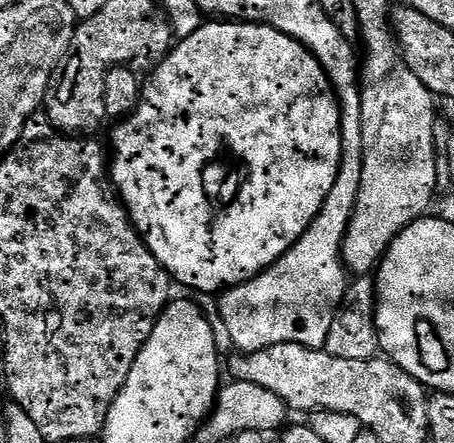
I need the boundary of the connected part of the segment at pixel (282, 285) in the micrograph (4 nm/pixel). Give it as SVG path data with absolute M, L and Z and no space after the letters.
M354 126L354 129L345 131L338 178L334 181L333 190L326 198L321 212L314 218L313 224L298 238L296 244L288 250L284 257L278 259L269 270L262 271L261 274L249 278L238 286L229 287L217 299L217 301L219 300L218 314L222 317L222 326L226 329L231 344L235 346L233 348L235 351L257 354L259 350L267 350L276 344L300 344L311 348L320 348L325 345L328 328L332 326L332 320L338 307L343 303L348 289L348 278L343 267L340 250L355 206L355 196L358 195L361 171L361 129Z

